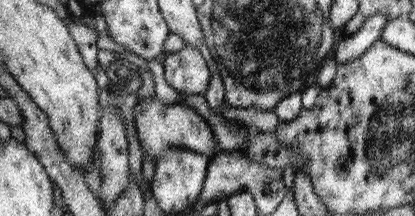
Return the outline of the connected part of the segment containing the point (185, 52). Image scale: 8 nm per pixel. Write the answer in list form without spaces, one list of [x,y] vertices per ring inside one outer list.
[[[186,45],[161,61],[167,83],[181,95],[203,95],[210,86],[210,68],[198,47]]]

